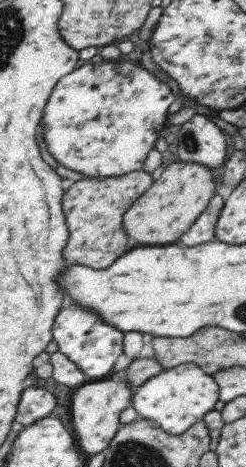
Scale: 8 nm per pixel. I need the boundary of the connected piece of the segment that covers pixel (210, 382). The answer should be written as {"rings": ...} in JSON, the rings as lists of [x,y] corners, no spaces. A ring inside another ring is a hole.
{"rings":[[[184,363],[169,369],[163,369],[156,376],[151,376],[140,386],[134,388],[130,406],[134,408],[142,419],[151,420],[168,434],[179,435],[187,428],[190,428],[197,420],[201,420],[206,412],[212,410],[218,399],[219,388],[214,380],[214,376],[205,373],[203,369],[194,363]]]}

